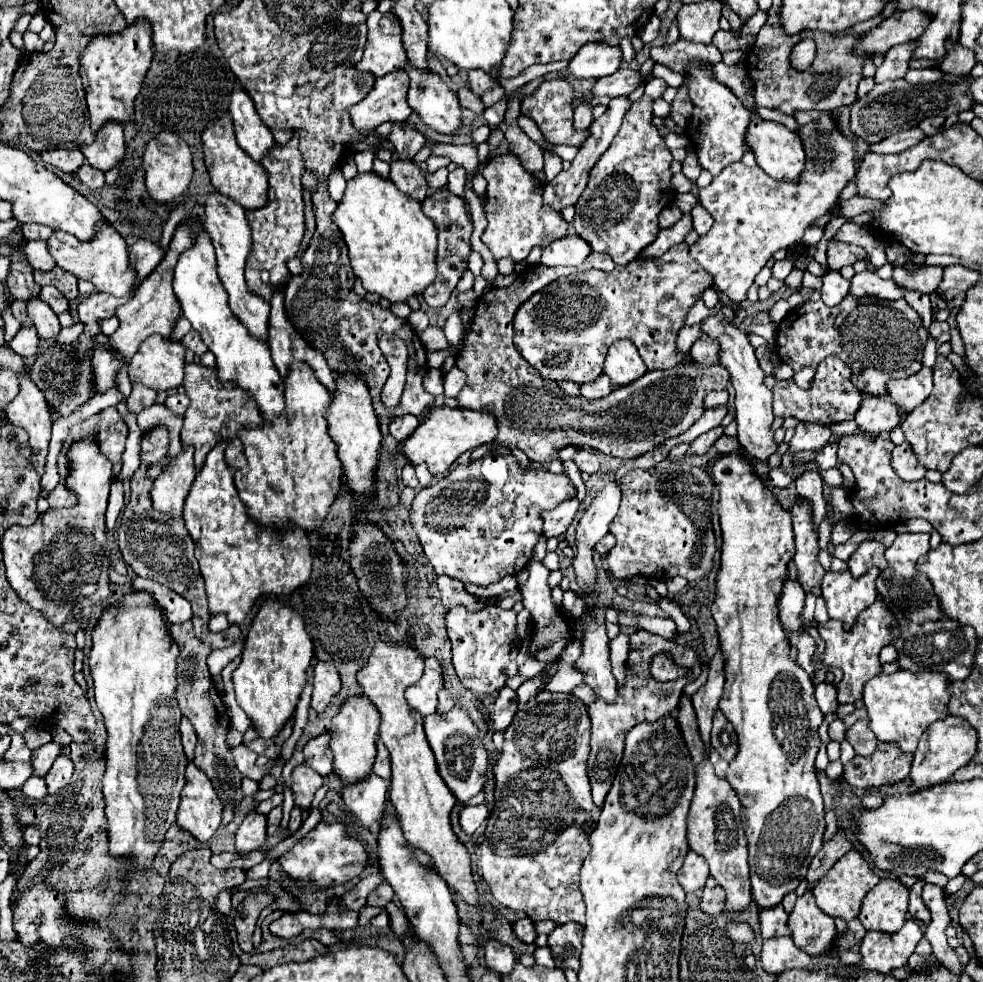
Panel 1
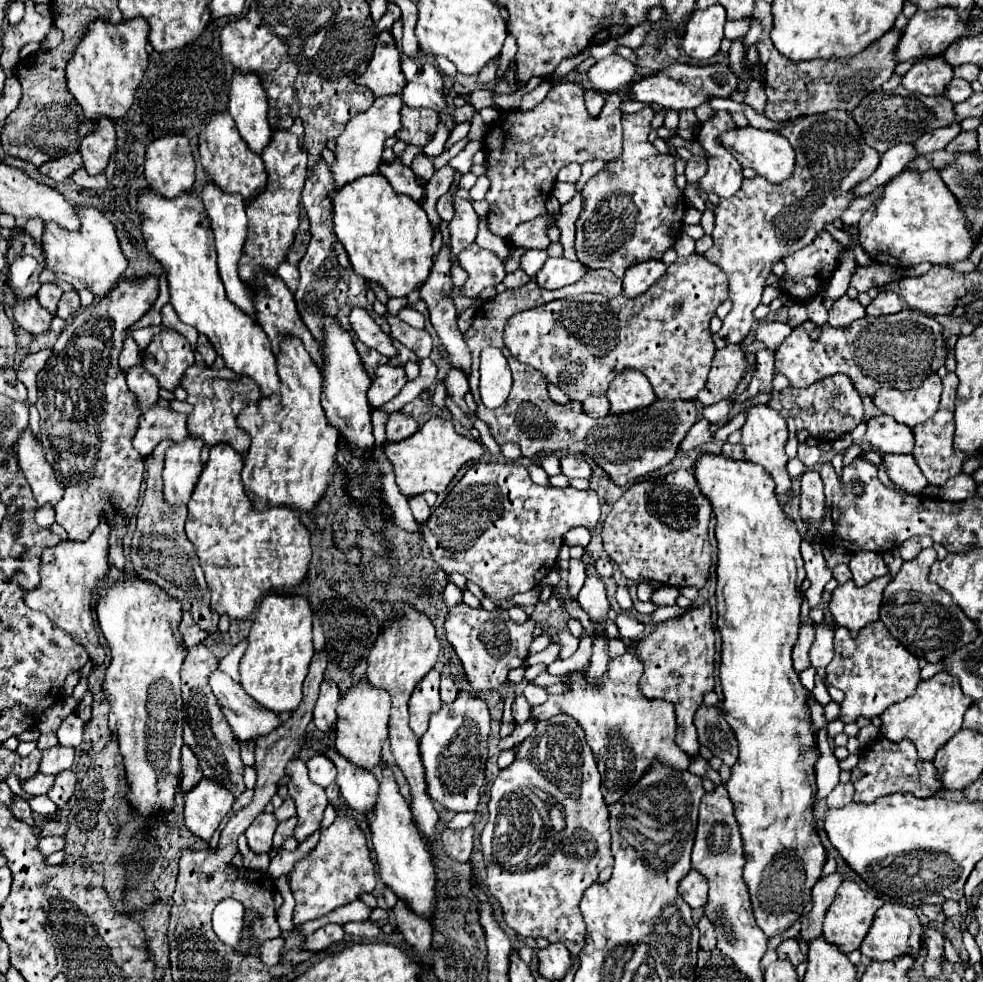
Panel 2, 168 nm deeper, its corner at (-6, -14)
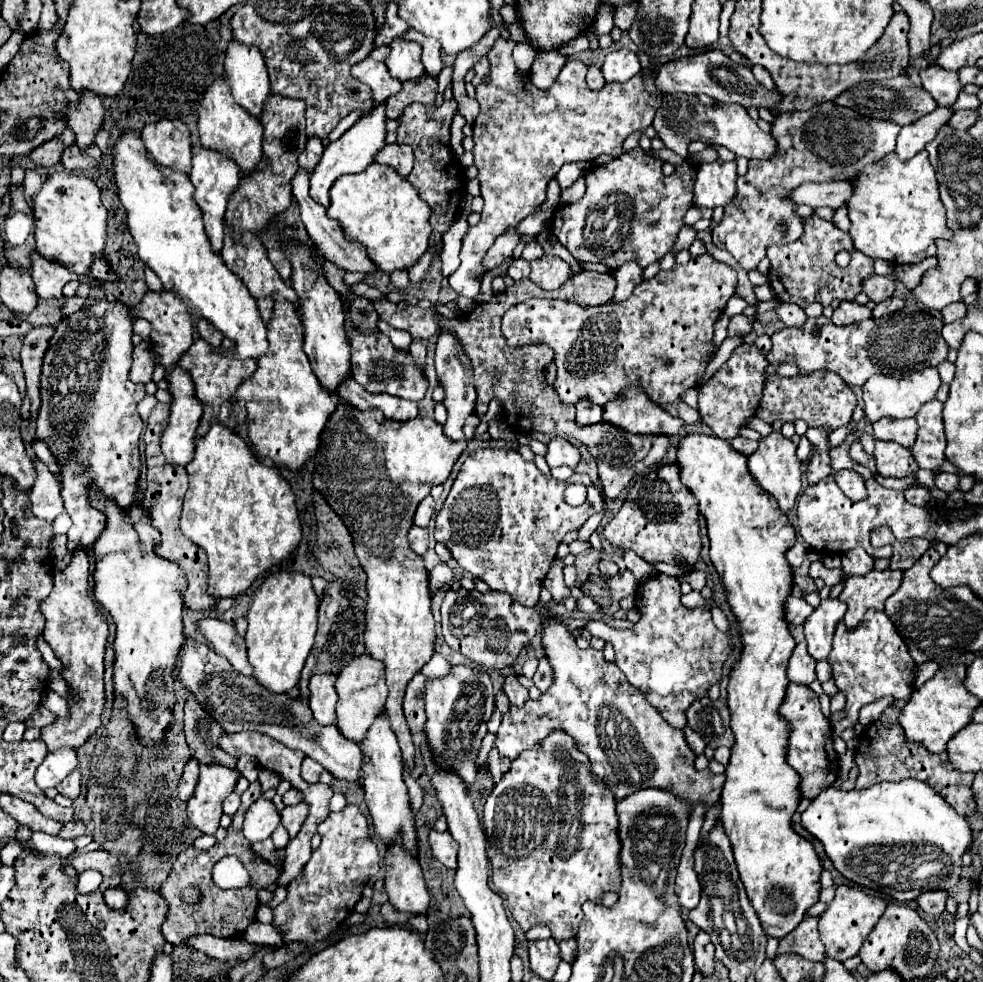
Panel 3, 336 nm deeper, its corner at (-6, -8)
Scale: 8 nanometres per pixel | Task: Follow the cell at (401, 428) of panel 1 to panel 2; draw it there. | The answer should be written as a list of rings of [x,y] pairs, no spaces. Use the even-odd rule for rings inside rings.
[[[394,412],[386,424],[386,436],[388,442],[402,442],[406,438],[410,438],[414,432],[418,430],[418,424],[414,418],[402,414],[402,412]]]

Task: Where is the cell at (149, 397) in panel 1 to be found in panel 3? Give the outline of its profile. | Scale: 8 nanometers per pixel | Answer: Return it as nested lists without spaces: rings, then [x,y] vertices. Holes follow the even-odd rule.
[[[142,340],[132,350],[130,380],[132,382],[148,384],[152,380],[152,372],[154,372],[154,356],[152,356],[152,350],[150,350],[150,342],[148,340]]]

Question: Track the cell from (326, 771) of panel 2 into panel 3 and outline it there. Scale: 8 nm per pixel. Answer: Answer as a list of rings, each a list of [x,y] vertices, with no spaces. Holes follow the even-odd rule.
[[[306,758],[304,762],[302,762],[302,780],[304,782],[308,782],[308,784],[316,784],[318,782],[318,778],[320,778],[320,774],[322,774],[322,766],[318,764],[318,762],[314,762],[312,758]]]

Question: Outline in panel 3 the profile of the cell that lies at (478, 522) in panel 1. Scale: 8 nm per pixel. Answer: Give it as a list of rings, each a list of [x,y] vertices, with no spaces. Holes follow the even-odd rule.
[[[476,448],[468,454],[448,498],[436,514],[434,540],[442,542],[452,552],[454,560],[474,578],[484,580],[490,590],[508,592],[522,606],[536,606],[544,576],[548,574],[550,564],[556,558],[556,550],[564,534],[578,530],[592,514],[600,512],[602,504],[602,494],[592,484],[588,474],[574,474],[568,482],[558,482],[552,476],[542,474],[534,462],[526,462],[516,450]],[[570,482],[582,482],[588,488],[588,498],[578,508],[572,508],[564,502],[564,490]]]

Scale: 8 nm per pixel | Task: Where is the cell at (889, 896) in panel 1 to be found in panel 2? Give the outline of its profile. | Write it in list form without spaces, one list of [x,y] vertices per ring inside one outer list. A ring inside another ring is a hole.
[[[884,904],[878,912],[876,912],[876,918],[872,920],[872,926],[860,946],[860,952],[864,956],[868,956],[870,960],[892,960],[900,954],[914,954],[918,956],[918,950],[922,946],[922,924],[920,924],[920,918],[918,914],[908,908],[908,906],[902,906],[902,904]]]

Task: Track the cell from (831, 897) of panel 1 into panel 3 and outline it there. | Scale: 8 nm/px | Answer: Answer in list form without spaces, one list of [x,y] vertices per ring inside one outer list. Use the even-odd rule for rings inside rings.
[[[838,886],[834,900],[828,904],[828,910],[820,916],[820,922],[818,922],[818,932],[826,946],[826,954],[840,962],[856,956],[862,942],[872,932],[880,916],[884,914],[886,904],[888,904],[887,900],[881,896],[870,896],[858,888]]]

